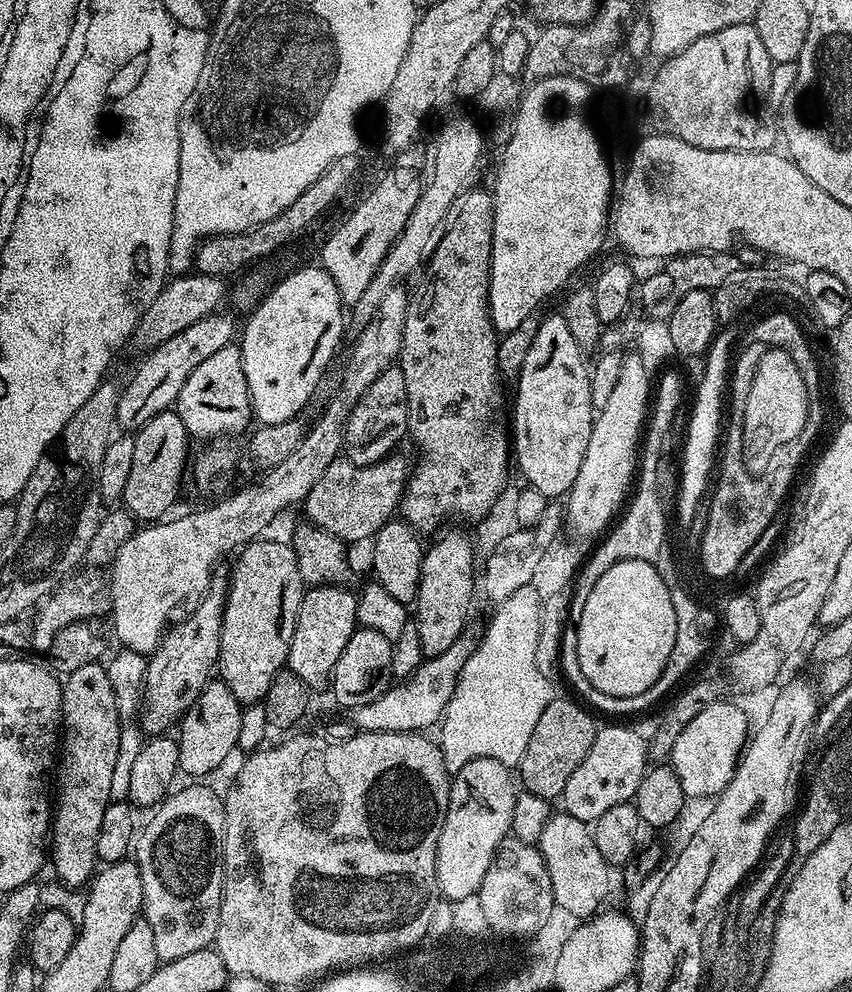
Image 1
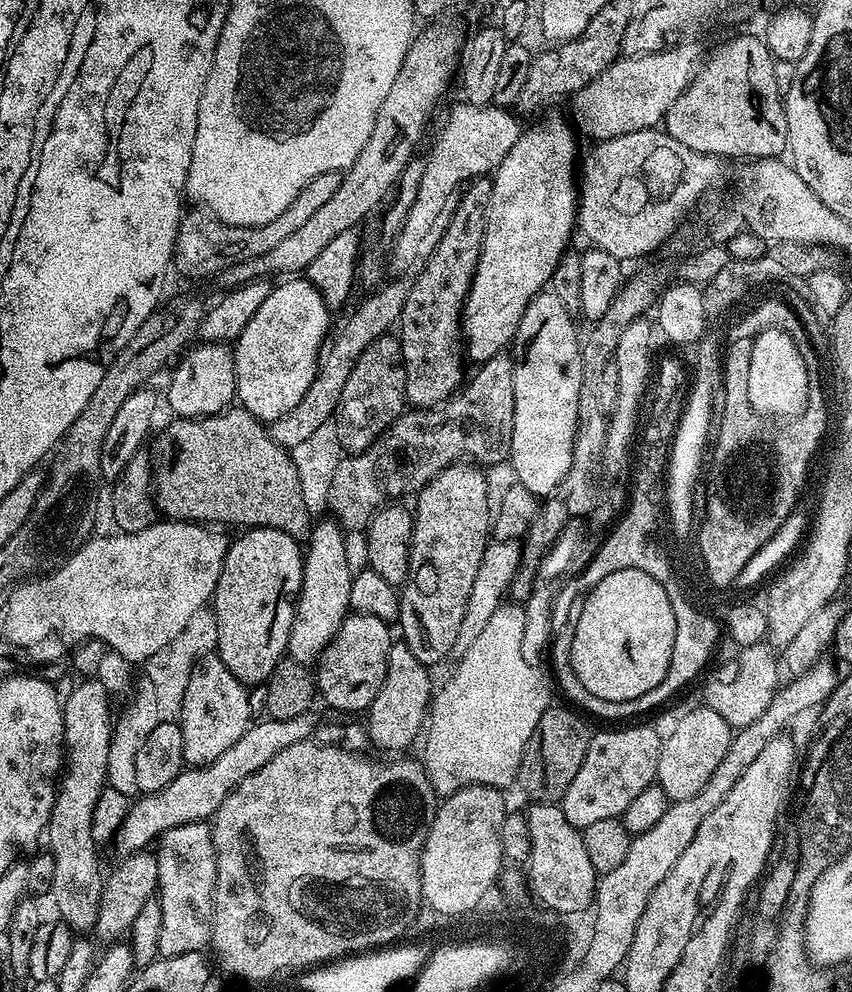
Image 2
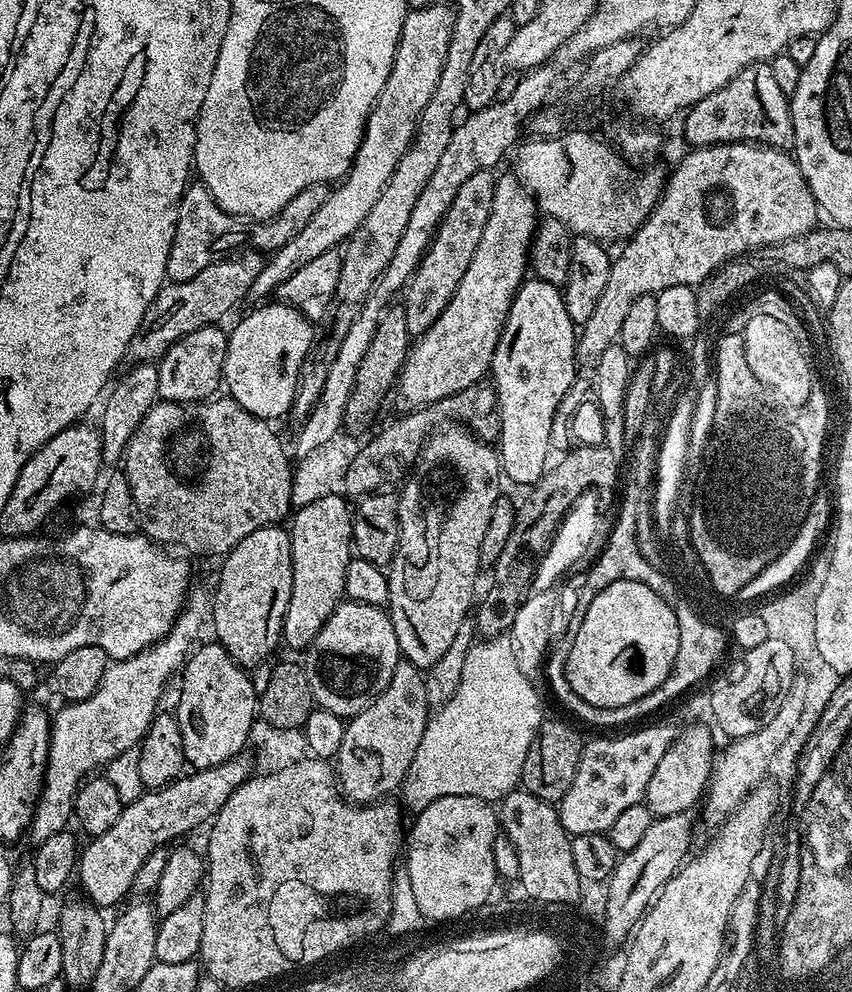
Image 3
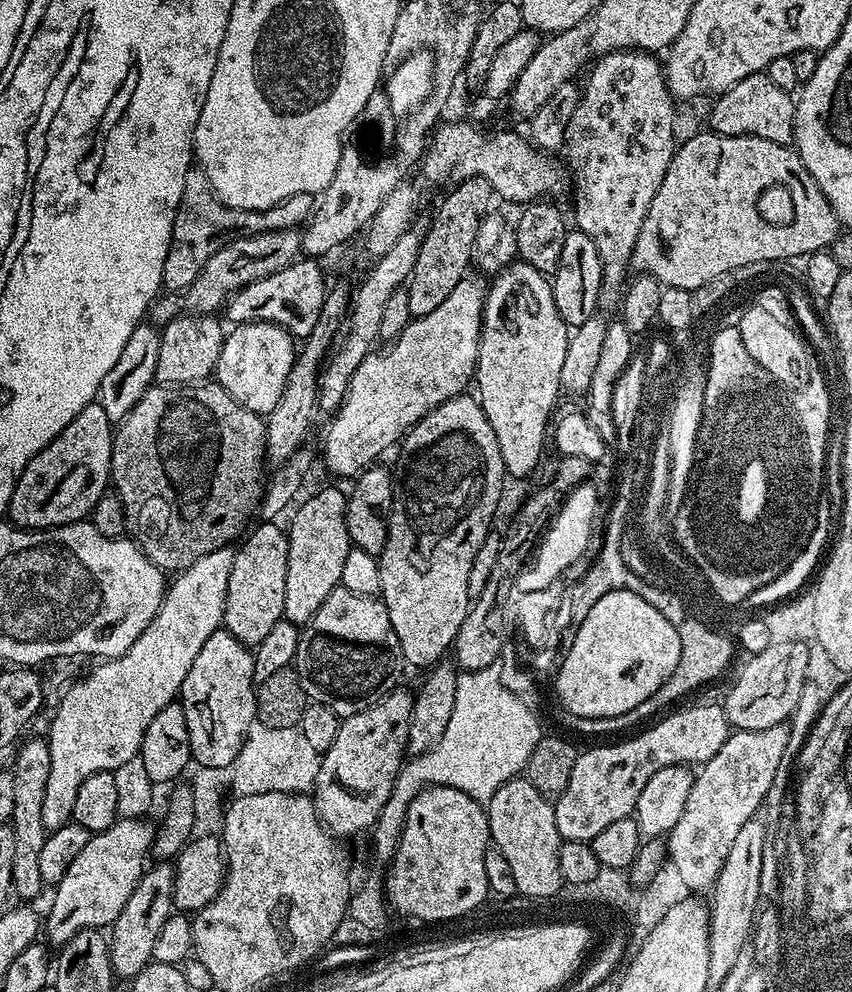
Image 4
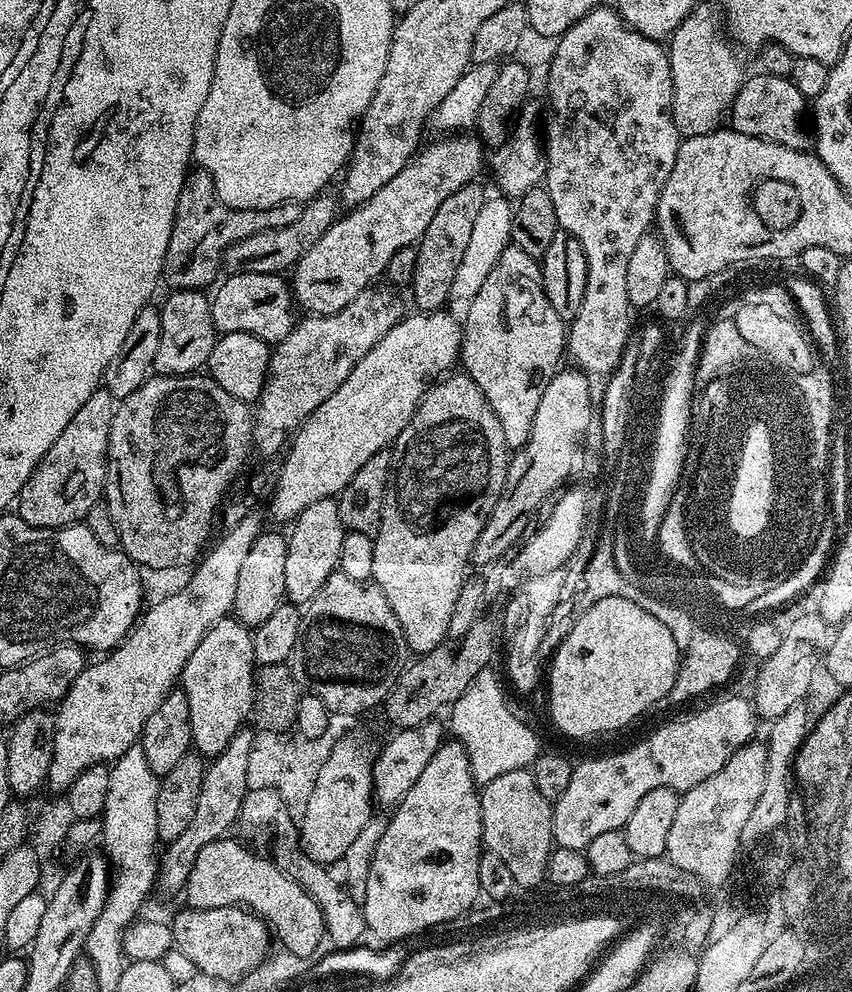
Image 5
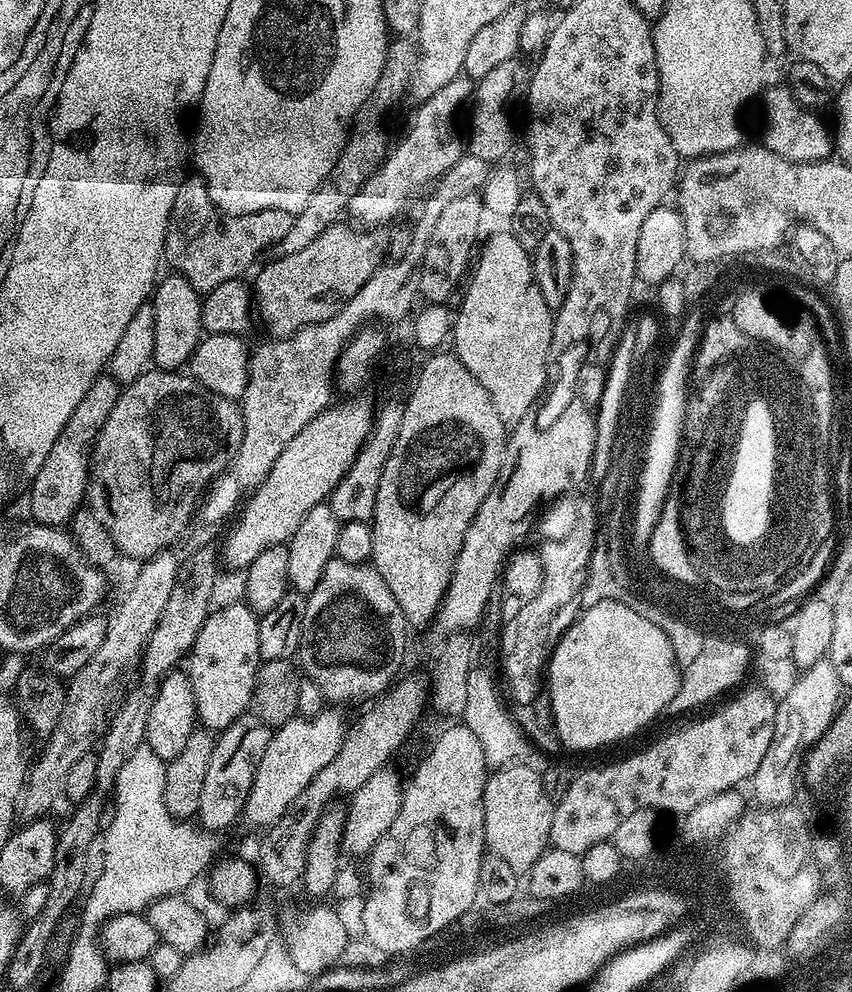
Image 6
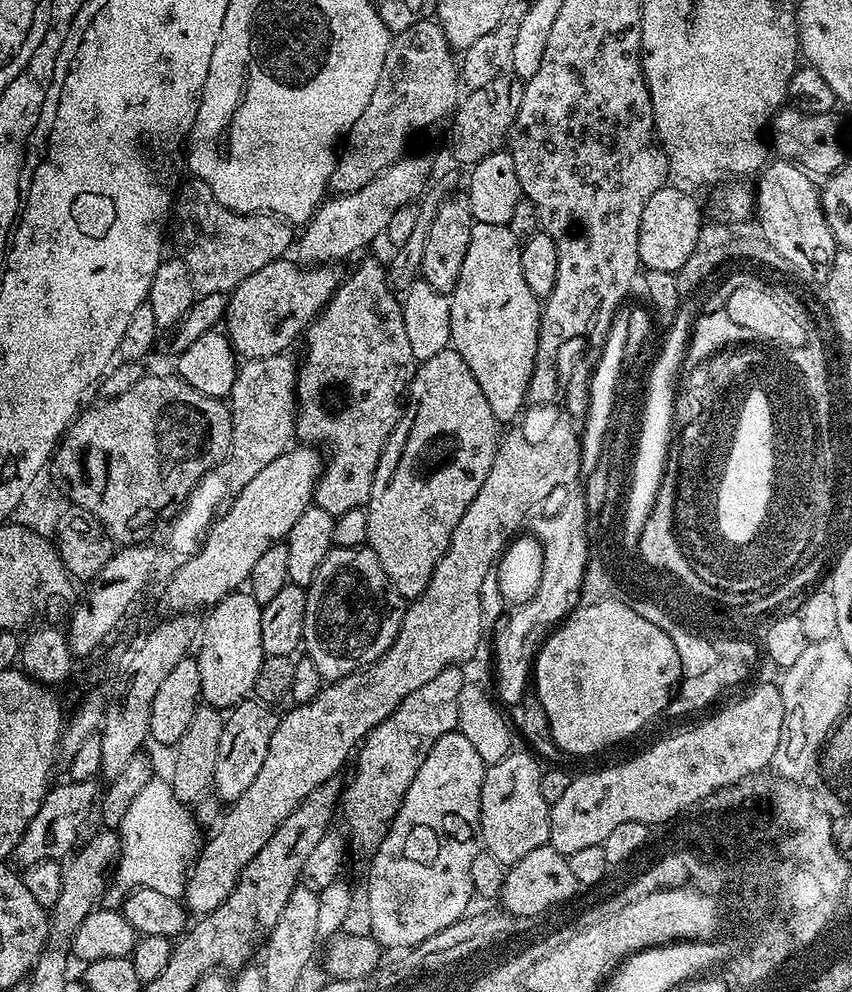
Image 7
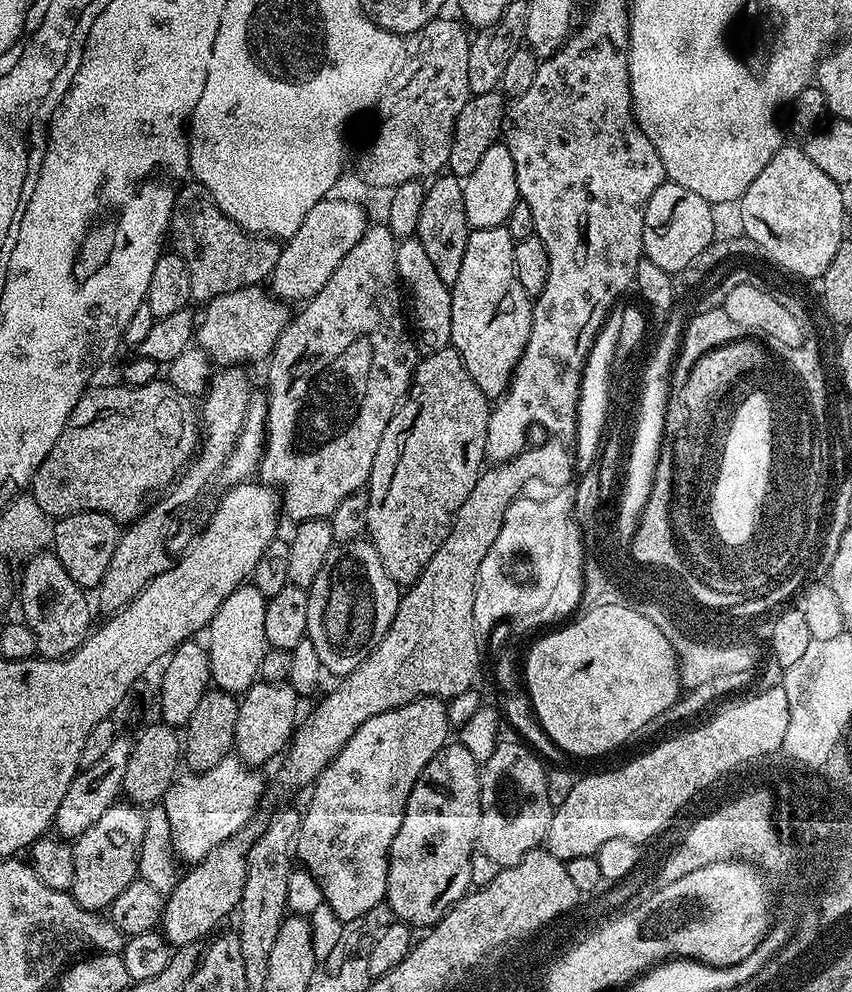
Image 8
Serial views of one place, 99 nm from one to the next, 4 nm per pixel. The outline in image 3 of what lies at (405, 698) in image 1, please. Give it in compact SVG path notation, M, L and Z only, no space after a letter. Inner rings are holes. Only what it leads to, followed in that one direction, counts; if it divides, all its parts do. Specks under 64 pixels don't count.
M244 758L227 760L213 768L189 771L172 784L145 791L134 802L125 804L122 814L118 814L118 822L114 822L106 834L91 837L79 853L78 872L84 875L84 884L89 892L87 895L96 907L108 910L111 904L129 895L142 862L146 862L156 848L171 845L176 842L171 840L194 831L199 824L207 825L228 801L230 794L241 788L249 776Z

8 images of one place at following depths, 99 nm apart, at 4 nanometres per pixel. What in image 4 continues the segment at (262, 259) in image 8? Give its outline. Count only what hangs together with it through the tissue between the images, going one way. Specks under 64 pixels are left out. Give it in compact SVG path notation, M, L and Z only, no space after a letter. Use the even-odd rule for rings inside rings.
M193 166L186 174L186 186L182 186L182 202L174 218L170 250L166 254L163 287L172 294L183 292L186 286L190 286L190 282L194 282L194 278L198 278L202 266L206 266L214 253L230 241L274 230L299 229L313 211L314 196L311 192L294 194L266 210L231 208L216 197L210 186L210 178L206 178L203 168Z

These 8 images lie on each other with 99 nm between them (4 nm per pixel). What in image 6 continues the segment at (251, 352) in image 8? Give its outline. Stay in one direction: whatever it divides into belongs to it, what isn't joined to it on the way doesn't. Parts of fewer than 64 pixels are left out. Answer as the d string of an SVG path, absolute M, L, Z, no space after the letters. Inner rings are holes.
M337 222L322 230L322 234L318 234L318 238L314 238L314 242L310 242L310 246L305 246L303 250L285 256L277 255L276 260L270 261L257 274L256 288L254 284L254 312L259 323L260 320L264 323L269 337L284 339L303 327L326 322L328 318L334 317L382 265L386 256L386 244L382 236L380 240L381 233L376 230L361 230L351 223L344 223Z

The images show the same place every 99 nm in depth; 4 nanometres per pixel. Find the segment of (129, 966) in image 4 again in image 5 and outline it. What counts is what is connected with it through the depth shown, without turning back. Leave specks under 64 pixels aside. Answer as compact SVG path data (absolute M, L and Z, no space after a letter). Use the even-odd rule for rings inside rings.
M245 726L240 729L238 734L234 734L234 738L230 738L230 746L226 746L226 750L222 750L222 754L211 757L210 763L205 767L204 777L202 778L202 786L198 790L198 806L194 809L194 818L190 822L190 826L186 826L183 834L178 834L178 838L167 841L165 850L158 860L158 888L159 891L183 893L184 885L188 883L188 875L190 870L194 870L194 858L198 858L202 846L206 846L210 842L219 840L229 835L230 829L235 825L242 810L243 798L249 792L248 771L250 770L250 754L252 753L252 745L254 743L254 732L251 727Z

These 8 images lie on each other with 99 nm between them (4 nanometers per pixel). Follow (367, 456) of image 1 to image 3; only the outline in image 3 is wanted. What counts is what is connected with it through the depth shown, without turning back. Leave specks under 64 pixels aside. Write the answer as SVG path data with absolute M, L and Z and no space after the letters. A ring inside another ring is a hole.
M393 303L381 316L378 330L375 331L374 339L370 342L369 349L366 350L358 368L354 390L351 391L344 415L343 429L347 433L360 434L360 431L379 414L391 388L393 391L400 377L411 345L412 335L406 323L405 308L401 303Z

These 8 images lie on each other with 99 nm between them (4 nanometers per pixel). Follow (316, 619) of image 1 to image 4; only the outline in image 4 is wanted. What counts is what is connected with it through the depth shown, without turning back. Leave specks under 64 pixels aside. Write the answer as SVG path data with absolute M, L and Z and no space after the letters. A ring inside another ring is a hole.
M324 488L301 503L293 525L287 530L288 561L286 562L286 602L284 619L303 626L318 614L318 606L340 587L346 554L353 548L346 526L347 495L336 488Z

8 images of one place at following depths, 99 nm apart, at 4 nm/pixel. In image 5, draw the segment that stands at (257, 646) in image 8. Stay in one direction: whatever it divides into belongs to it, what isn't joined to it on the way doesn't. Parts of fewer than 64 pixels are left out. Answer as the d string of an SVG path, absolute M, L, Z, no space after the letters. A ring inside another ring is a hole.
M225 618L210 626L202 642L194 646L194 654L190 654L179 683L190 706L192 748L205 758L222 754L230 746L230 738L245 727L252 714L254 646L248 625Z

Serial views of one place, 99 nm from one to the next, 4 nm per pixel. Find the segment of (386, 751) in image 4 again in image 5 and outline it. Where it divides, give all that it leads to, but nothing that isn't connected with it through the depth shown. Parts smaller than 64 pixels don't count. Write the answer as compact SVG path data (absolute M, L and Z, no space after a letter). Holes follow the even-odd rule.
M356 735L344 736L330 750L326 762L322 762L322 770L318 770L318 778L314 778L314 790L310 790L310 798L298 816L300 844L304 852L314 862L325 866L332 866L335 860L336 863L343 861L346 849L374 815L374 747L366 737Z

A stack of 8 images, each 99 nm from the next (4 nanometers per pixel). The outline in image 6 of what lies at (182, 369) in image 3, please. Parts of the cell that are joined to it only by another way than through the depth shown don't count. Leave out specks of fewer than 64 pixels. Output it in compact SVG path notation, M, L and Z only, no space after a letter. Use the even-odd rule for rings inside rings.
M175 274L161 279L155 285L154 295L150 303L154 306L154 354L152 359L155 367L160 370L180 370L187 365L205 335L202 326L201 293L186 282L186 278Z

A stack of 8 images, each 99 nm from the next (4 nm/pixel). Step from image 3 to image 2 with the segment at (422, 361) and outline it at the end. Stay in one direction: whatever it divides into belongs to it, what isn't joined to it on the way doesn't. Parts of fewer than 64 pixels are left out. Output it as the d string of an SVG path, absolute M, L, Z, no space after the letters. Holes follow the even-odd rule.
M552 116L533 128L525 127L518 142L510 146L510 154L502 158L491 177L492 197L488 207L484 245L462 313L462 348L469 361L483 362L494 358L494 354L505 351L509 347L507 344L511 345L515 341L518 322L522 322L526 306L530 306L532 299L549 287L558 262L569 251L568 239L572 236L572 228L574 232L577 227L578 184L574 179L574 168L572 172L577 137L569 121L564 120Z

